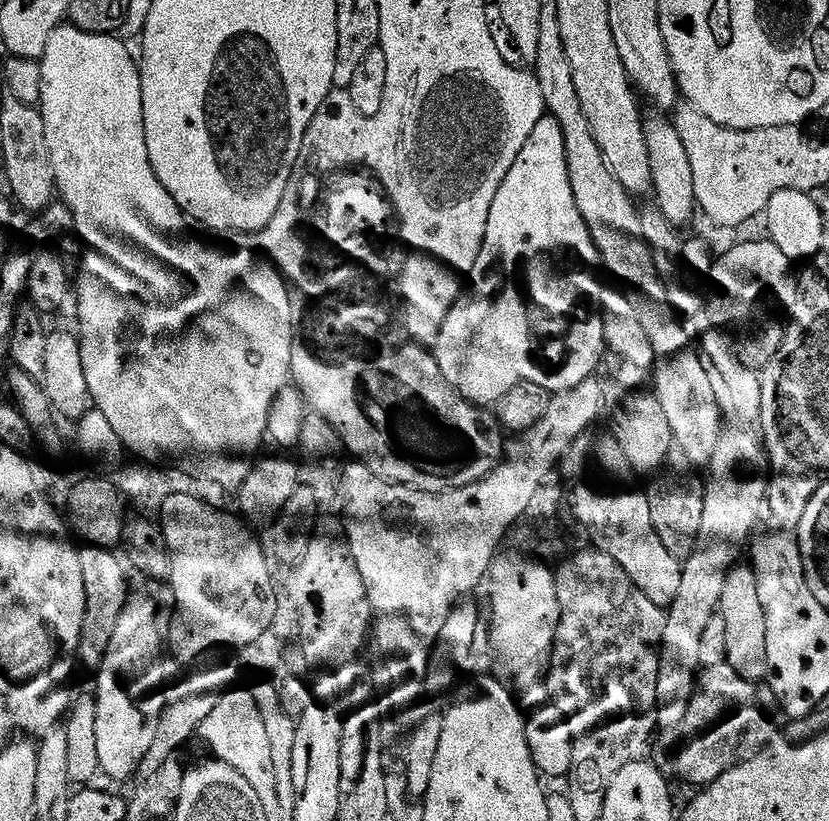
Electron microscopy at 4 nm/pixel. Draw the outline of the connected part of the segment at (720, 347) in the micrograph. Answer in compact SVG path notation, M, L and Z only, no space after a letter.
M668 284L668 301L682 317L689 333L704 332L700 336L698 351L706 366L706 374L710 374L710 386L714 386L714 394L718 394L721 412L732 416L736 422L756 422L760 419L762 410L762 382L760 372L757 369L740 361L737 349L723 336L725 334L719 327L710 327L709 309L706 307L706 300L698 293L691 292L684 284Z

